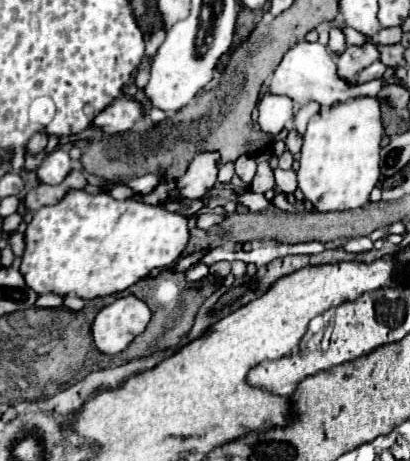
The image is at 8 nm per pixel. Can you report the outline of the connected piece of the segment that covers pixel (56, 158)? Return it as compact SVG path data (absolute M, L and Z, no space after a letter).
M56 149L52 153L48 153L40 167L38 167L38 179L46 185L58 185L64 181L64 177L70 173L72 169L72 159L64 149Z

